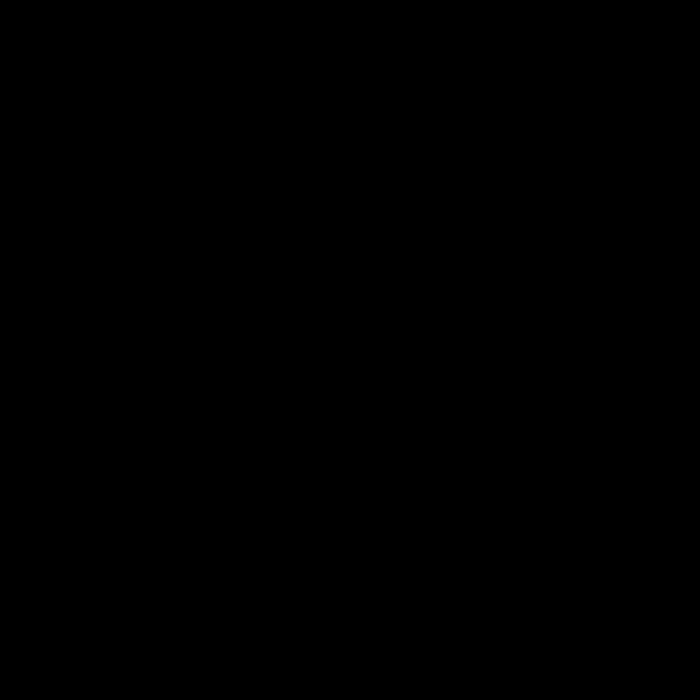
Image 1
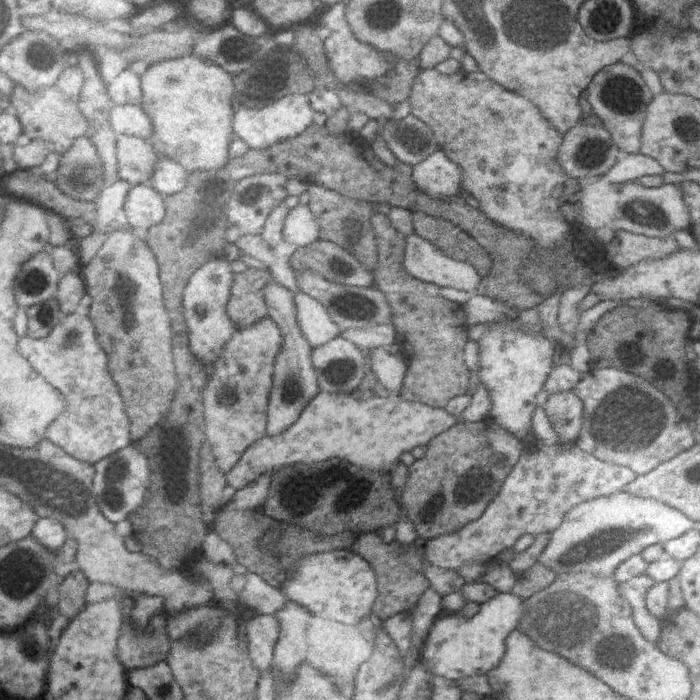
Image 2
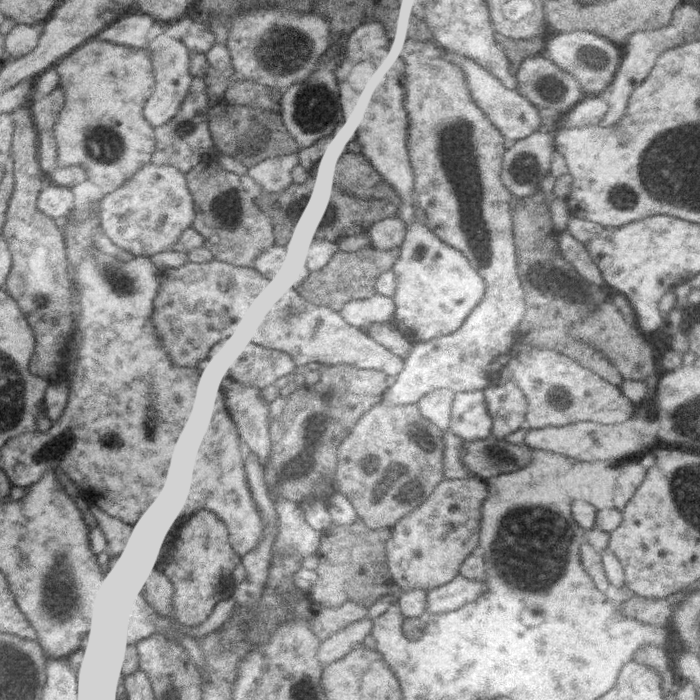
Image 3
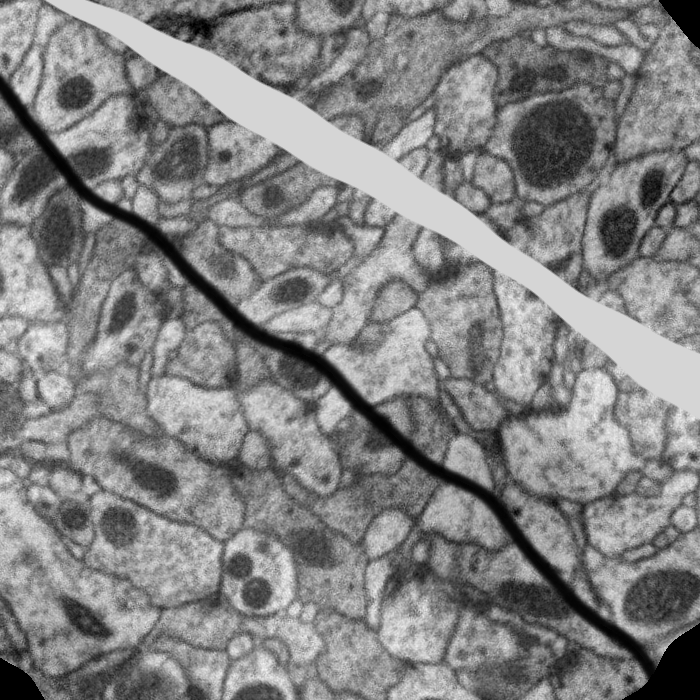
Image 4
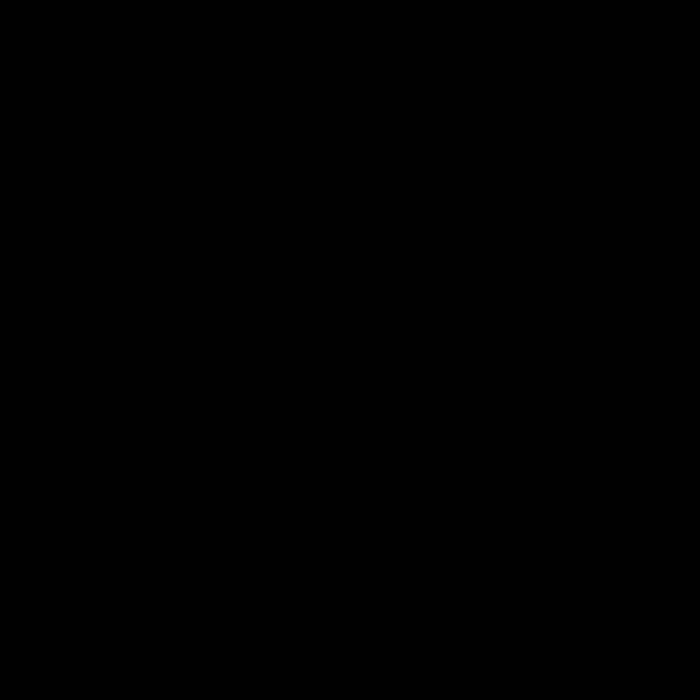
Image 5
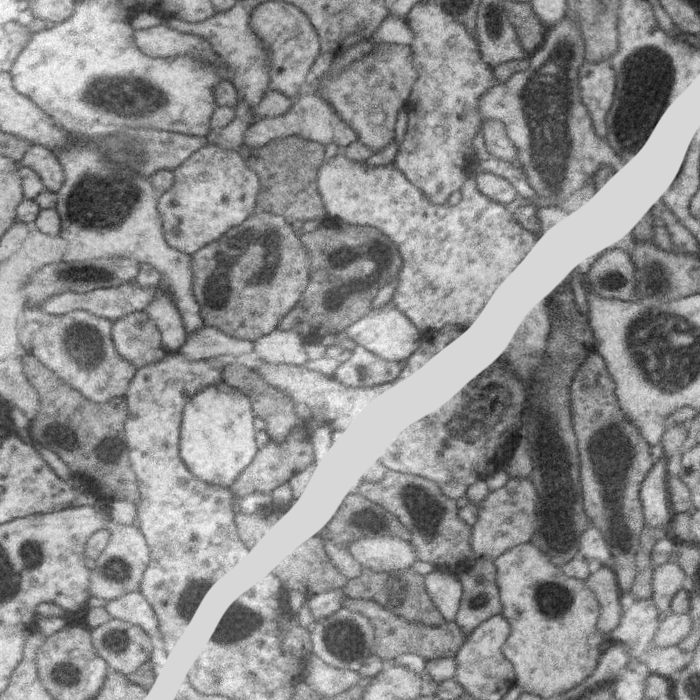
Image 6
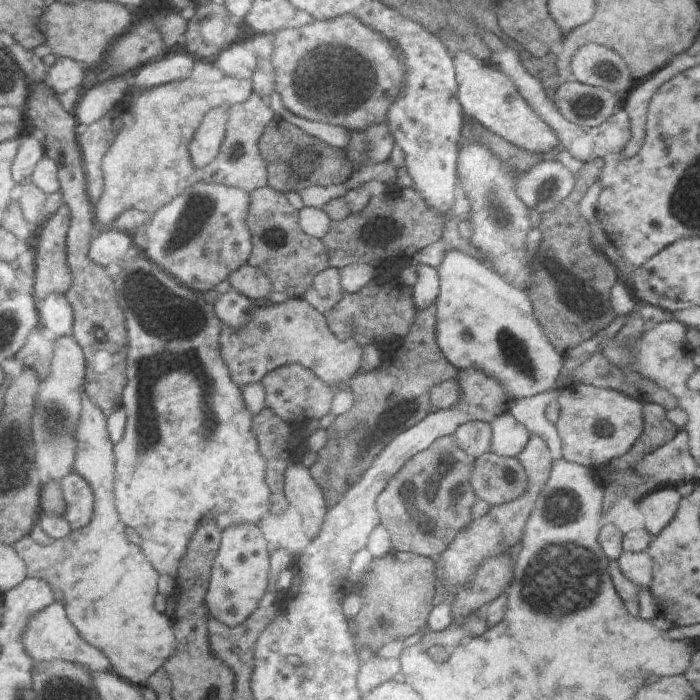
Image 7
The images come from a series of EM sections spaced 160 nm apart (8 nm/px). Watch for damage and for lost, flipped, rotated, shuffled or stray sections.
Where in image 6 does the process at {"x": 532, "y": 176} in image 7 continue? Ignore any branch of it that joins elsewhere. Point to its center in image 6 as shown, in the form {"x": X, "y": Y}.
{"x": 118, "y": 570}

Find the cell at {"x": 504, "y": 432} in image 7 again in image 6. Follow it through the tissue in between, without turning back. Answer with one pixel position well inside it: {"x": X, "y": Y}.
{"x": 162, "y": 312}

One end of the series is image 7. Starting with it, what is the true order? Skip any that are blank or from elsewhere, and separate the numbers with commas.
7, 3, 6, 2, 4

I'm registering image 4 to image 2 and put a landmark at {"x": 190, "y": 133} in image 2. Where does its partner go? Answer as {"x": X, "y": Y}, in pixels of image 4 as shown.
{"x": 35, "y": 309}

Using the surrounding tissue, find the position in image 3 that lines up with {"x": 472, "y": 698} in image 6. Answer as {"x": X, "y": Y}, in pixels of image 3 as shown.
{"x": 193, "y": 40}

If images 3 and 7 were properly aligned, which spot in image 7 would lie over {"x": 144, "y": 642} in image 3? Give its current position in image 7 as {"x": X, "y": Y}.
{"x": 179, "y": 665}

